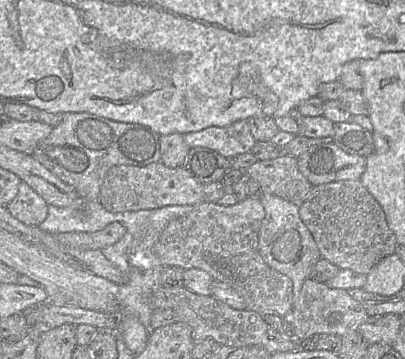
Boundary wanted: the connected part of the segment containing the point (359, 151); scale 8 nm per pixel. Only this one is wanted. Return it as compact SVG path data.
M351 122L335 123L333 142L350 155L367 157L374 151L372 133Z

